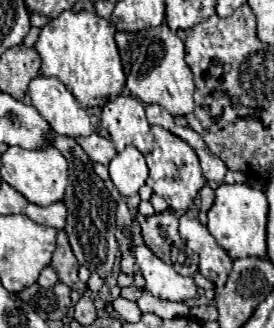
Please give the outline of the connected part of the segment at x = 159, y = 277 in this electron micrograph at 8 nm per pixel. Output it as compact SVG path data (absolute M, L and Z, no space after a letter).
M146 245L132 247L132 255L140 267L142 277L146 279L146 291L154 297L168 301L190 301L196 297L196 283L190 277L182 277L170 265L160 261Z

